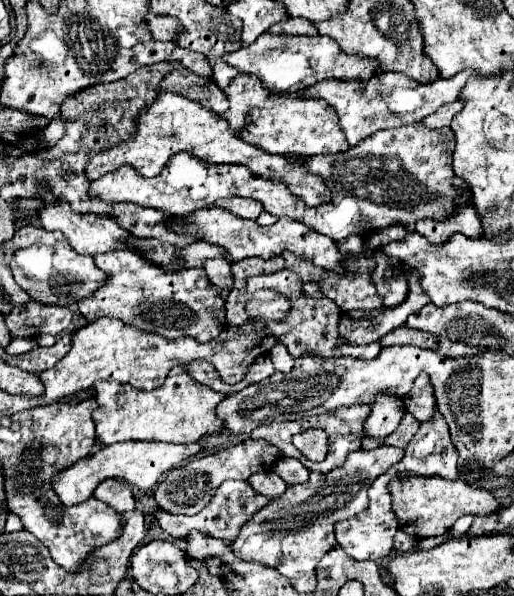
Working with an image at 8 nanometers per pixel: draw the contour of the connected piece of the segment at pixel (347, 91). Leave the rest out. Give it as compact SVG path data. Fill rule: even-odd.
M461 71L451 79L439 77L433 83L421 85L415 79L401 75L401 73L383 73L381 77L373 77L363 91L357 91L357 85L353 81L319 81L311 87L305 87L299 91L299 97L317 97L327 101L339 119L339 127L343 129L343 135L351 147L361 143L365 137L381 131L381 129L391 129L391 127L403 127L411 123L419 123L423 117L435 113L441 105L453 103L463 89L467 77L471 71Z

